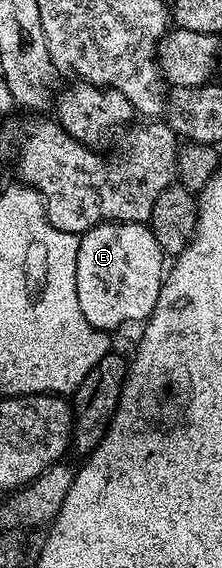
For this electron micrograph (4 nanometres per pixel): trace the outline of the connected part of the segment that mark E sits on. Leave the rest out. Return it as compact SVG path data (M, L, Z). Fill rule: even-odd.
M101 222L100 225L87 230L78 239L78 255L76 256L76 296L80 300L80 312L88 324L97 330L114 332L117 326L125 322L145 323L156 308L156 300L160 296L164 277L164 255L160 244L156 244L156 236L149 225L141 222Z

